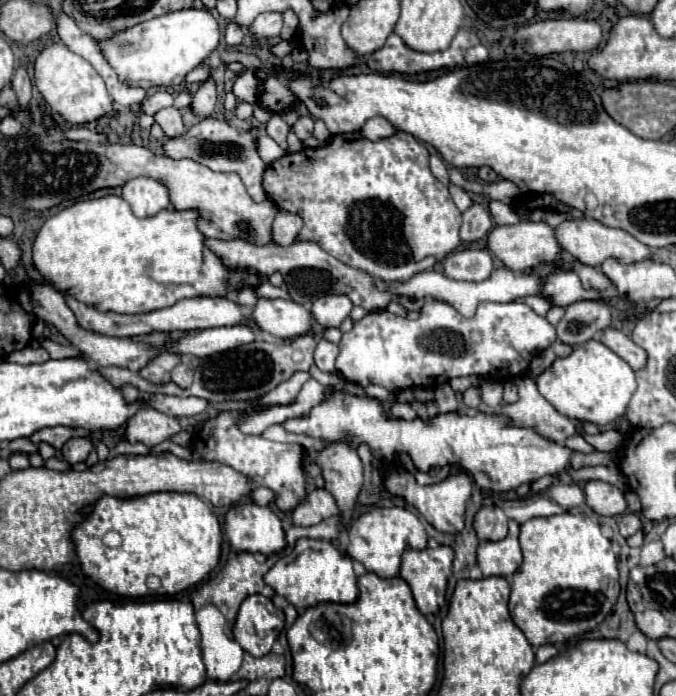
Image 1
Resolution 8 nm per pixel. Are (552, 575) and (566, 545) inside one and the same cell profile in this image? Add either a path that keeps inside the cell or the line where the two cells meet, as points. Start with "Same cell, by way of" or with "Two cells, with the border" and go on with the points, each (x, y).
Same cell, by way of (564, 564)

